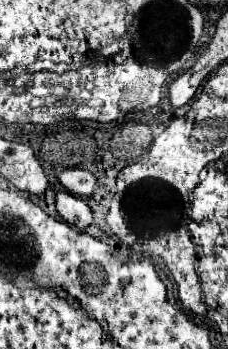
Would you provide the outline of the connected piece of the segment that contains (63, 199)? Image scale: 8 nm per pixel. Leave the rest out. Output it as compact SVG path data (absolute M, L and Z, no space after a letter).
M57 192L55 206L57 206L59 216L67 220L71 226L75 226L77 230L85 230L93 220L91 208L87 206L87 202L69 192Z

